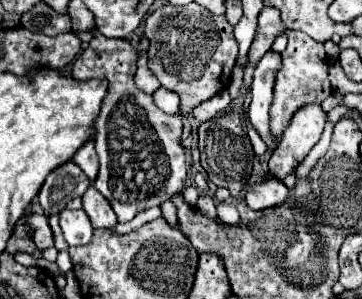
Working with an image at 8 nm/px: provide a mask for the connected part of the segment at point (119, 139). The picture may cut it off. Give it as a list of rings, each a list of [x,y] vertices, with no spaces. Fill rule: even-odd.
[[[91,28],[93,40],[89,42],[87,52],[79,58],[87,58],[87,62],[79,60],[73,64],[73,78],[89,80],[89,78],[105,78],[109,80],[109,94],[103,102],[101,114],[95,120],[95,148],[99,154],[99,176],[93,186],[109,200],[119,222],[129,222],[139,212],[159,206],[169,200],[173,194],[185,188],[187,166],[181,146],[181,116],[169,116],[159,110],[153,102],[151,94],[141,92],[135,86],[135,70],[137,70],[137,50],[129,40],[113,40],[101,36],[97,28]]]

